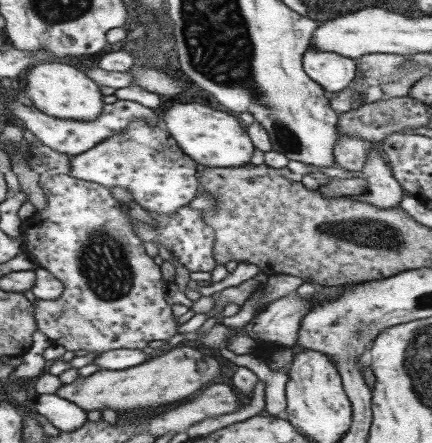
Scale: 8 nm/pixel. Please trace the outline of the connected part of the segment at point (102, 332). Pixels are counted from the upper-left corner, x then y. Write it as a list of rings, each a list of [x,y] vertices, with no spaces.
[[[22,139],[22,142],[26,144],[25,161],[30,165],[31,169],[40,174],[40,188],[44,190],[46,194],[46,200],[48,200],[47,207],[36,211],[30,220],[22,222],[21,224],[21,242],[24,242],[24,252],[28,256],[34,256],[36,261],[40,264],[40,267],[48,270],[52,275],[56,276],[60,283],[64,284],[64,292],[55,301],[38,300],[34,302],[34,319],[36,320],[37,329],[45,336],[49,337],[49,340],[55,345],[62,345],[64,349],[68,351],[78,351],[78,349],[84,349],[88,353],[96,353],[96,355],[102,355],[108,351],[115,349],[144,349],[149,345],[161,345],[166,343],[167,340],[172,339],[178,332],[178,323],[176,318],[172,314],[171,306],[166,303],[166,294],[168,284],[162,279],[162,271],[160,271],[160,265],[154,262],[153,257],[150,257],[144,249],[142,239],[135,235],[132,230],[131,222],[128,215],[120,209],[120,203],[112,197],[108,188],[104,188],[102,185],[93,184],[90,181],[82,181],[75,179],[68,175],[70,161],[72,156],[65,155],[64,153],[57,153],[50,149],[48,145],[44,145],[42,141],[38,140],[34,142],[28,142],[26,139]]]

